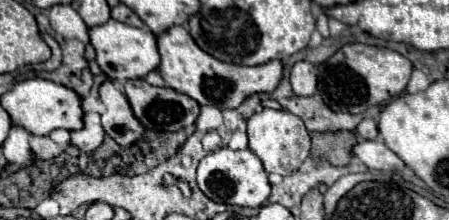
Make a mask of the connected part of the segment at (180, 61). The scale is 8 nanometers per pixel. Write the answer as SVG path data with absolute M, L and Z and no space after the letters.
M172 26L166 34L158 36L158 48L160 48L158 72L166 80L166 86L182 94L188 94L202 106L212 104L220 110L238 108L252 94L260 94L260 92L272 94L278 88L282 80L282 72L284 72L282 60L270 60L258 66L240 66L240 64L220 62L214 56L206 54L194 42L186 26Z

